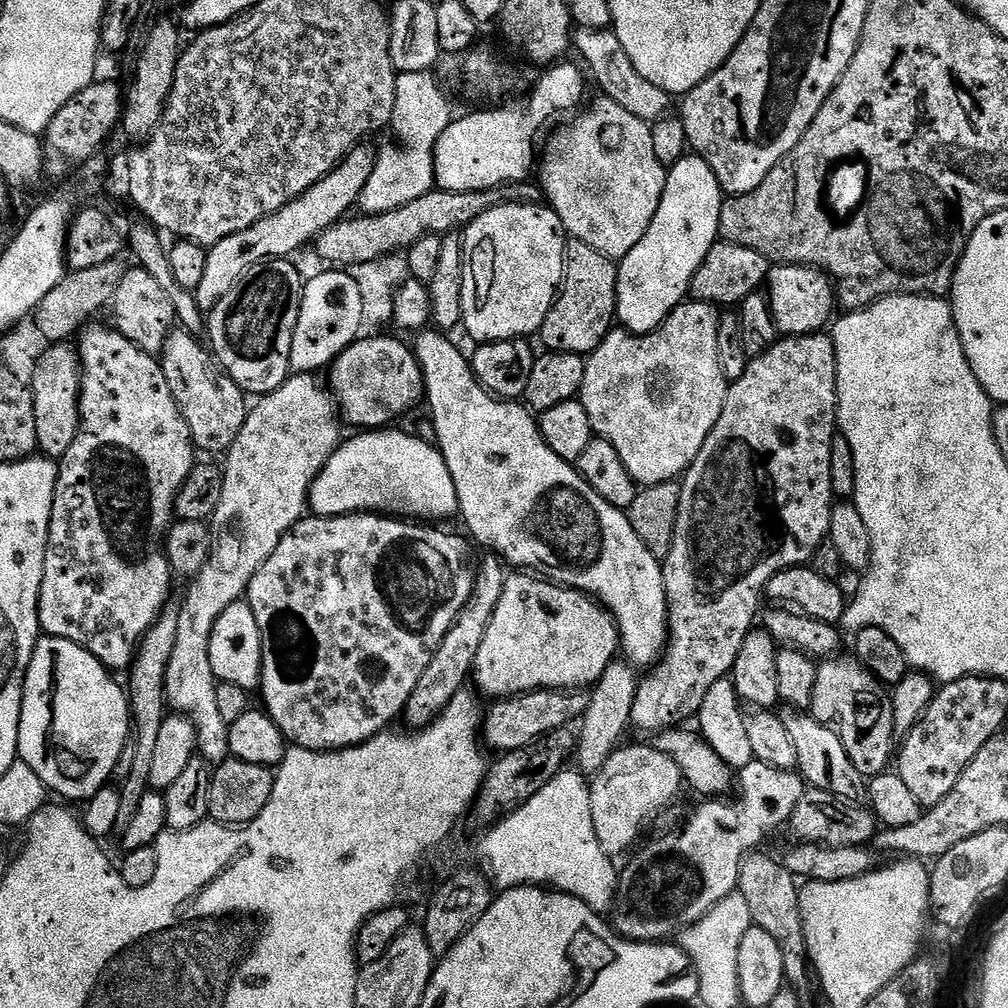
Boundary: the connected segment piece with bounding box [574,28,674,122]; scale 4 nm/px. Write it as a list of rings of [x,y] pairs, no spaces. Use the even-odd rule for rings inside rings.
[[[612,28],[579,29],[574,36],[574,52],[584,59],[583,67],[591,79],[592,76],[596,79],[599,91],[618,102],[618,106],[624,107],[629,114],[634,114],[634,118],[655,122],[671,109],[668,107],[674,103],[673,97],[666,90],[654,86],[654,82],[646,82],[646,78],[638,74],[634,62],[630,62],[630,54],[626,54],[622,42],[618,42],[618,34]]]

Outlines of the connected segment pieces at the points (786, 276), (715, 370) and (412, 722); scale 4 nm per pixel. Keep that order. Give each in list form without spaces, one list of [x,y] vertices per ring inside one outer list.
[[[777,264],[769,267],[766,295],[772,307],[777,333],[781,337],[824,332],[838,312],[836,285],[832,277],[808,264]]]
[[[701,300],[685,302],[677,306],[666,317],[660,327],[655,328],[652,332],[647,332],[645,336],[635,336],[633,332],[619,326],[613,327],[605,340],[587,357],[578,397],[579,402],[586,410],[586,414],[590,414],[590,426],[593,433],[601,436],[603,440],[608,440],[610,446],[614,446],[614,450],[618,450],[618,458],[622,458],[622,462],[626,462],[626,470],[630,470],[630,478],[634,478],[634,482],[640,488],[658,486],[683,477],[689,466],[694,462],[694,458],[698,458],[710,430],[714,430],[714,426],[722,414],[722,406],[726,402],[730,382],[722,374],[722,366],[718,362],[718,326],[720,325],[720,317],[721,313],[715,304],[703,304]]]
[[[488,554],[485,557],[485,560],[479,561],[476,569],[472,597],[458,614],[456,622],[450,626],[446,638],[442,638],[442,646],[438,646],[438,650],[430,658],[430,666],[426,666],[422,678],[418,678],[418,686],[414,694],[410,694],[408,704],[402,713],[403,719],[408,719],[409,729],[419,730],[428,724],[433,724],[444,713],[446,706],[454,698],[454,694],[463,691],[467,685],[464,683],[467,680],[469,683],[473,675],[478,650],[482,646],[482,638],[486,638],[486,626],[490,626],[490,618],[494,618],[498,598],[502,598],[502,590],[509,577],[506,565],[499,556]]]

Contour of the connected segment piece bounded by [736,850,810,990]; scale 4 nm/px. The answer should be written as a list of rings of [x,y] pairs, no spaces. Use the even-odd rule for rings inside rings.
[[[764,850],[750,852],[742,862],[738,882],[736,883],[742,898],[746,898],[746,906],[750,906],[750,918],[757,928],[766,930],[766,934],[774,937],[778,947],[782,949],[782,966],[784,979],[793,989],[803,989],[803,984],[810,976],[810,961],[804,923],[800,917],[801,885],[797,877],[779,859],[767,856]]]

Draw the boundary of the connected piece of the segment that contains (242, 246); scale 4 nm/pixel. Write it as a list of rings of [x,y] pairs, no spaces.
[[[375,147],[356,148],[333,172],[326,174],[326,178],[282,206],[282,210],[254,222],[254,226],[246,226],[246,230],[238,230],[238,234],[230,234],[230,238],[222,238],[222,242],[211,245],[206,258],[206,271],[194,293],[201,312],[211,312],[212,307],[223,296],[234,290],[234,286],[240,281],[240,275],[246,270],[256,264],[263,264],[265,260],[295,257],[299,248],[304,248],[307,244],[309,247],[326,229],[345,219],[351,213],[348,211],[357,207],[362,190],[374,172],[377,153]]]

